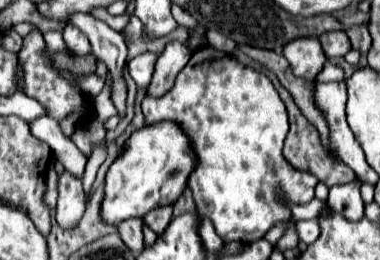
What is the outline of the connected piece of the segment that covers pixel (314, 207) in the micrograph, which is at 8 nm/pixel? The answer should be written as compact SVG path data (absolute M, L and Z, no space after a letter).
M312 199L308 205L294 205L294 203L288 205L294 219L312 219L312 217L316 217L320 213L322 207L326 207L326 203L322 203L318 199Z

